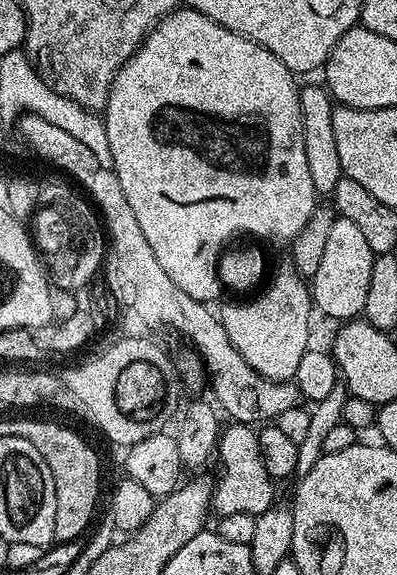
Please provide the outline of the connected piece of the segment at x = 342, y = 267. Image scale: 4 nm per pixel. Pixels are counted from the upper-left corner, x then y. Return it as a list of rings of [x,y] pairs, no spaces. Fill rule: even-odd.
[[[335,218],[332,230],[328,232],[328,242],[324,248],[324,257],[320,260],[320,269],[316,269],[312,280],[312,303],[330,319],[349,321],[363,314],[371,280],[375,254],[368,249],[368,241],[360,233],[360,228],[352,221]]]

